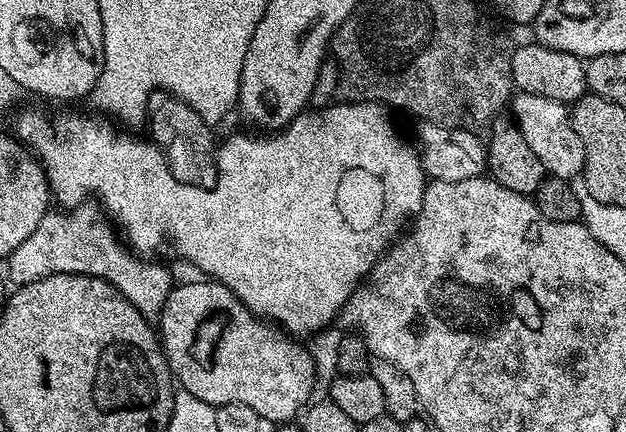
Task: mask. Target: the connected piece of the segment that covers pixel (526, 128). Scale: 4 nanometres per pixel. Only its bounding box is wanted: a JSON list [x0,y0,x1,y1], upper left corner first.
[509,91,585,181]

